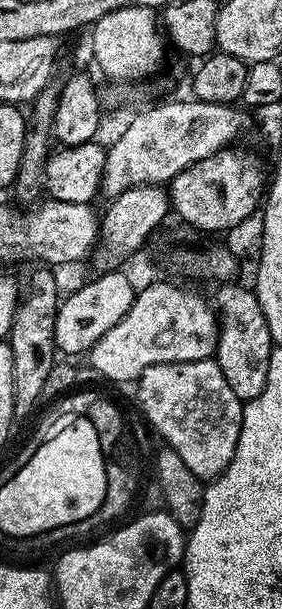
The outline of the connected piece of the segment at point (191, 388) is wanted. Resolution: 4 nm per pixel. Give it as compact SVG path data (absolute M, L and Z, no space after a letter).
M217 360L185 361L153 365L136 382L142 413L154 424L165 444L184 459L192 475L209 483L232 463L240 435L243 401L228 387Z

